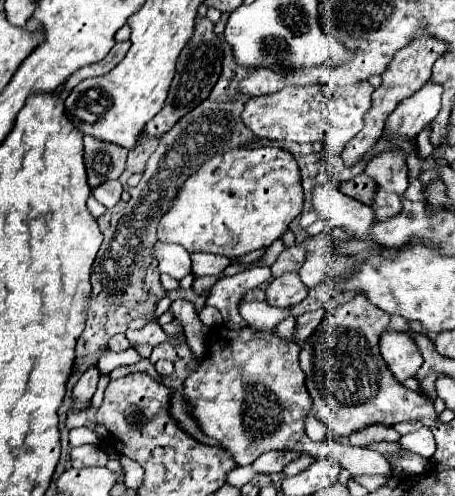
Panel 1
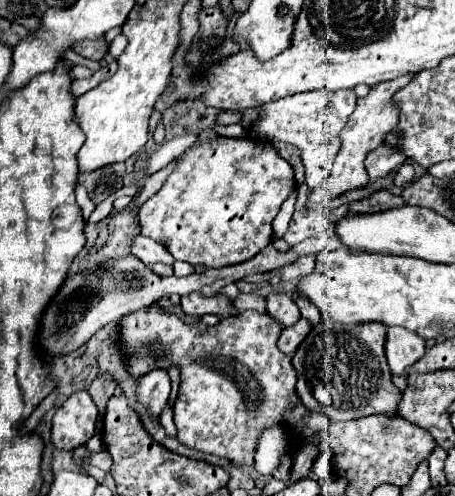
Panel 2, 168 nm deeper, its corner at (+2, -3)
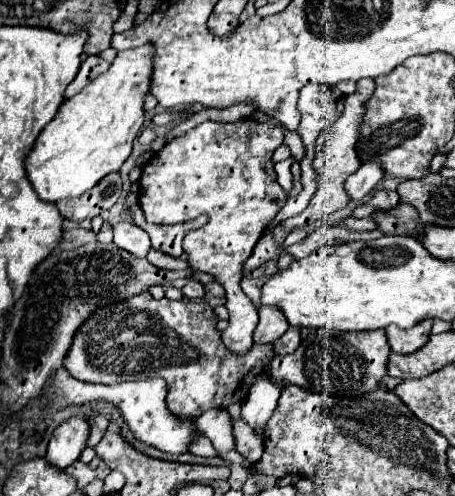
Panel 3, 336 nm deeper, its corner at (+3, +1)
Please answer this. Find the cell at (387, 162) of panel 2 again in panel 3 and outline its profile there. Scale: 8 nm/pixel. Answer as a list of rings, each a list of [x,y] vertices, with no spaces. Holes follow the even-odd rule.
[[[363,163],[349,179],[345,181],[345,187],[349,189],[349,195],[353,201],[359,201],[365,197],[373,187],[385,177],[385,171],[379,163]]]

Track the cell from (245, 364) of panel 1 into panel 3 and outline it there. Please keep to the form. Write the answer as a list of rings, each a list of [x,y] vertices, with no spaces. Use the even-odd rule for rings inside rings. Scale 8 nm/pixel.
[[[149,291],[135,295],[133,299],[109,305],[101,311],[95,311],[89,321],[85,321],[85,327],[77,331],[73,339],[73,347],[69,349],[69,355],[65,359],[65,369],[71,377],[87,383],[103,383],[103,385],[115,385],[123,381],[133,381],[137,373],[157,375],[167,381],[167,405],[169,411],[179,417],[199,417],[207,409],[227,409],[231,403],[243,401],[253,387],[255,381],[261,377],[271,379],[275,385],[285,387],[281,379],[275,379],[267,373],[273,357],[277,353],[273,351],[271,343],[259,345],[255,343],[249,353],[237,355],[235,351],[227,349],[221,331],[217,331],[217,319],[213,315],[213,307],[193,301],[171,301],[167,297],[153,299]]]

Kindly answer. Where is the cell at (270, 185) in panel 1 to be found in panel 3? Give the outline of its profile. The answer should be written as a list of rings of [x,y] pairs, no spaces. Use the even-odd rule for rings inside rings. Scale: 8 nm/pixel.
[[[241,119],[237,123],[205,121],[169,141],[143,167],[139,179],[139,205],[147,223],[173,225],[189,221],[189,217],[209,217],[201,229],[185,233],[183,251],[189,255],[193,269],[211,273],[225,287],[229,327],[223,331],[223,339],[237,353],[249,351],[257,325],[257,309],[239,287],[243,277],[241,263],[245,263],[271,219],[289,199],[277,183],[271,161],[281,143],[283,131],[269,123],[257,123],[253,119]]]

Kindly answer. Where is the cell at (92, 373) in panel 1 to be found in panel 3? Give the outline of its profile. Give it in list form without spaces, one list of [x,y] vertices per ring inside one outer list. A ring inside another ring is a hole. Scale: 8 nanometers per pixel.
[[[73,415],[67,421],[63,421],[49,441],[47,449],[47,461],[55,463],[55,467],[69,467],[73,461],[79,459],[81,451],[87,445],[91,425],[85,415]]]

